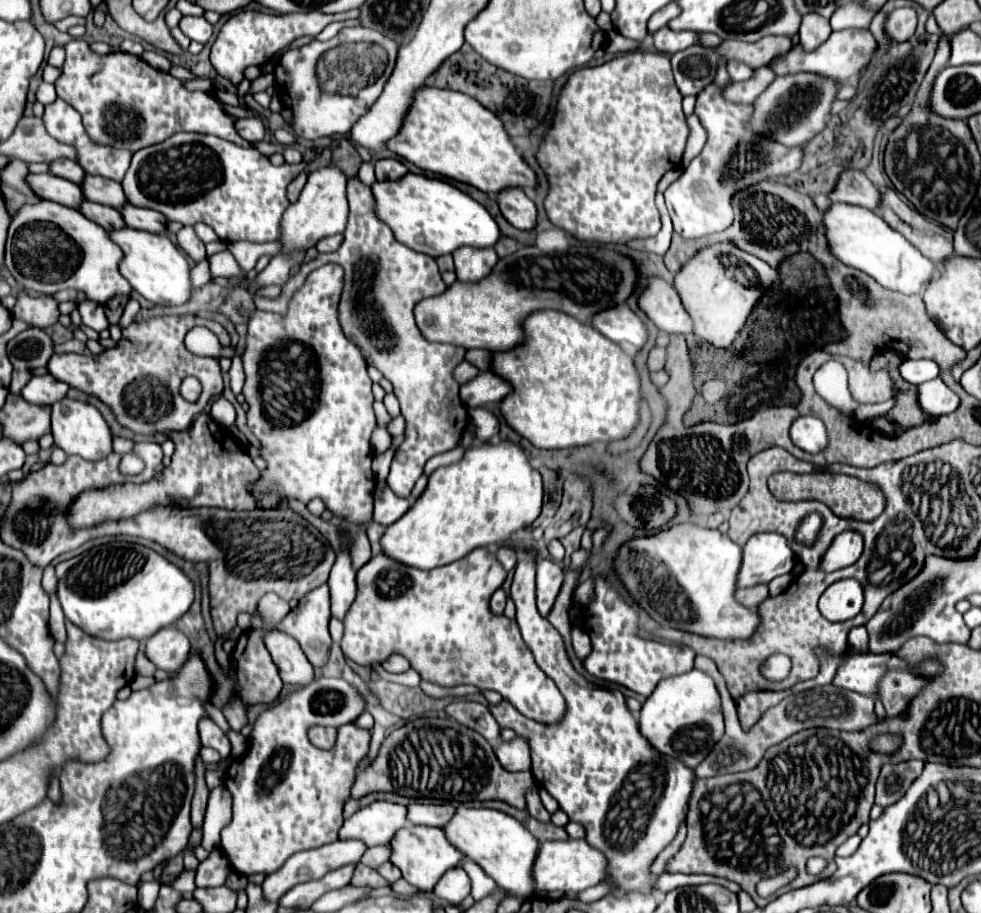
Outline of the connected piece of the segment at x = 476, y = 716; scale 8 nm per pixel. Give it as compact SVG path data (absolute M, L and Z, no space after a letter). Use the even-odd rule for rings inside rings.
M462 699L462 701L452 701L444 711L450 719L458 721L460 725L468 725L468 729L478 731L490 743L500 739L500 727L496 725L486 705Z

